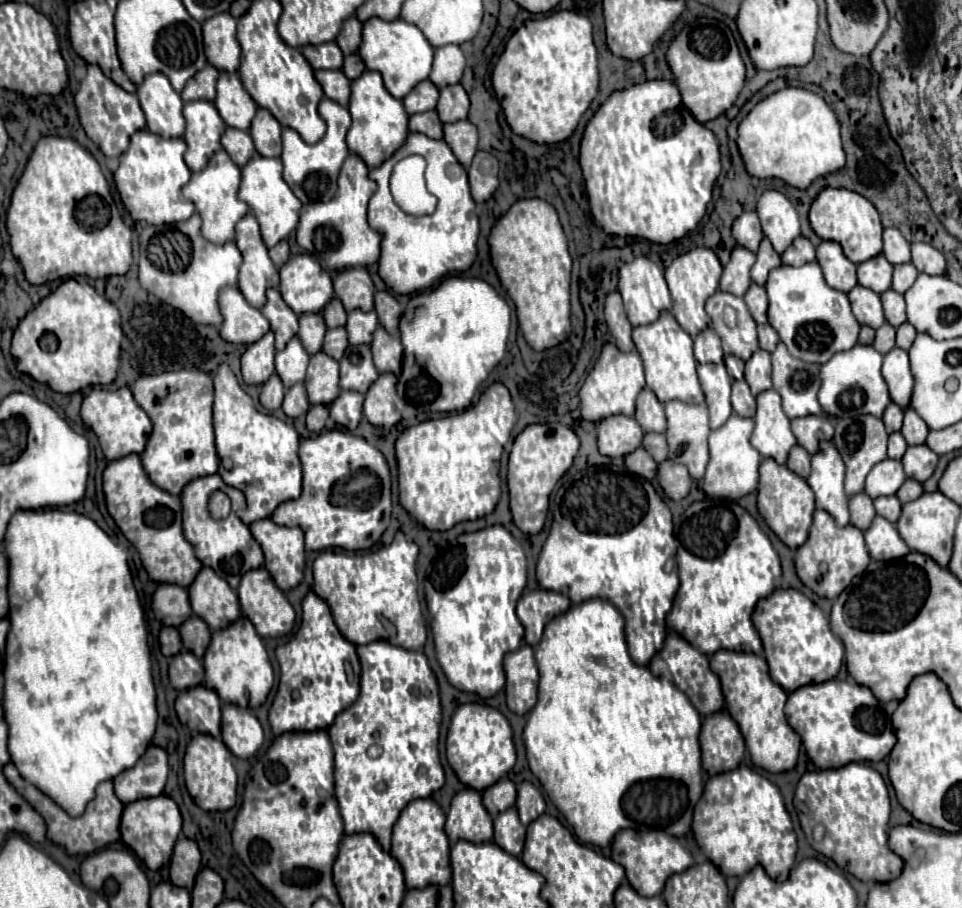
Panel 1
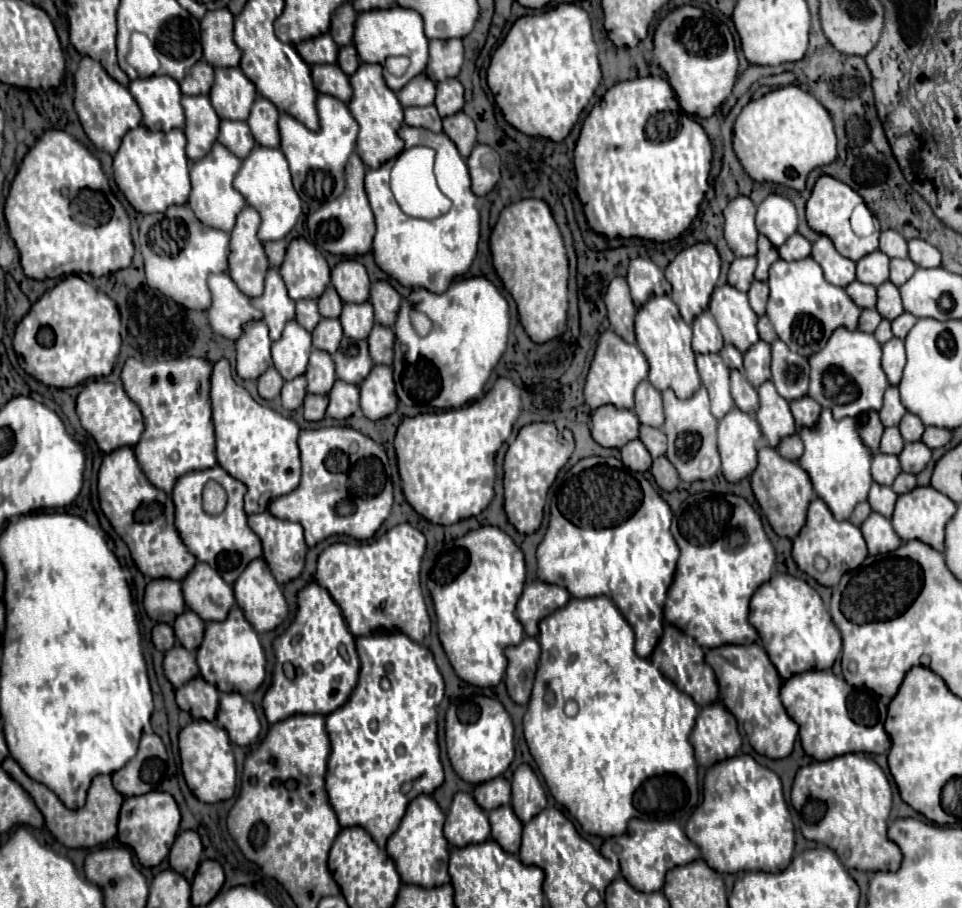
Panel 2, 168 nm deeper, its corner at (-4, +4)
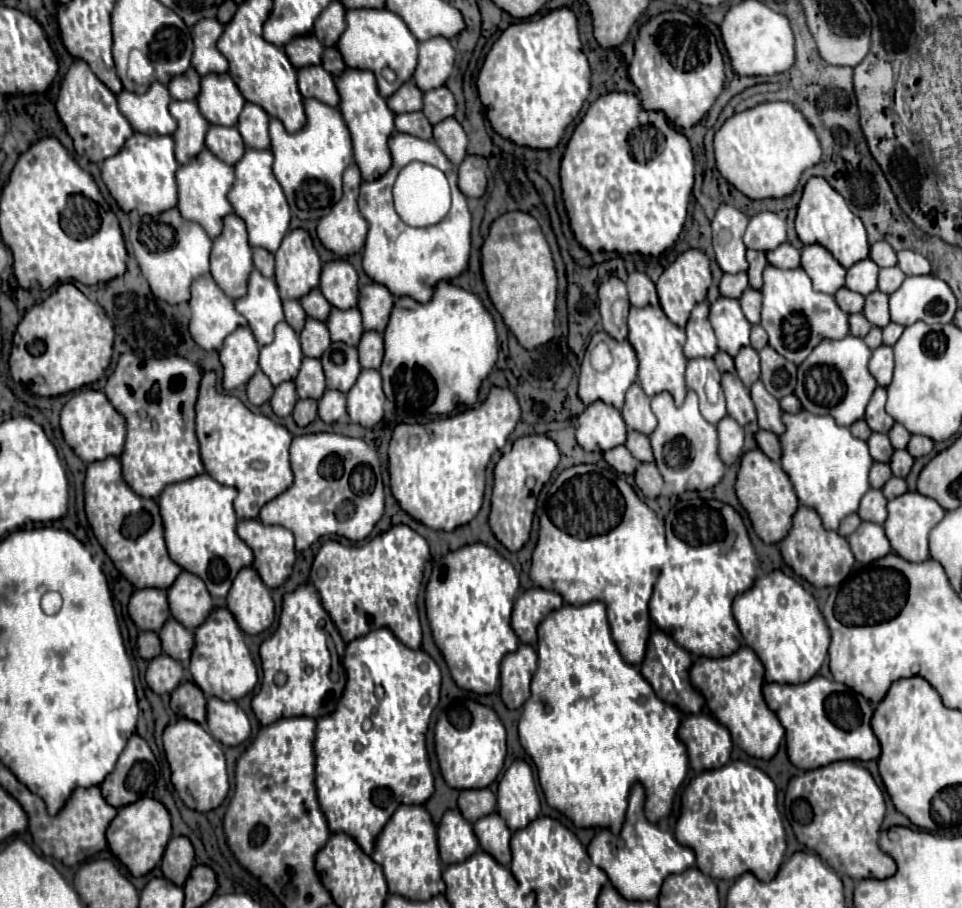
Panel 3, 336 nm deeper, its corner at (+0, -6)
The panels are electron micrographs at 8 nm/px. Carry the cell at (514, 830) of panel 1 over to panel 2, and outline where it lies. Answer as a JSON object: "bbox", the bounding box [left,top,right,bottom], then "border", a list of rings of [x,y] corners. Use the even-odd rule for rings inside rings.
{"bbox":[488,806,522,854],"border":[[[510,806],[496,808],[494,812],[488,812],[492,838],[502,846],[502,850],[510,854],[518,854],[520,850],[520,836],[522,836],[522,822],[514,816]]]}

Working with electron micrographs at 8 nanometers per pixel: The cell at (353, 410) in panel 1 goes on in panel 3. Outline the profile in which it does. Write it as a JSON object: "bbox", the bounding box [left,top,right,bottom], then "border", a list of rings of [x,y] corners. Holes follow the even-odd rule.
{"bbox":[318,390,346,424],"border":[[[326,390],[326,394],[318,402],[318,416],[326,424],[334,424],[344,414],[346,414],[346,394],[338,390]]]}

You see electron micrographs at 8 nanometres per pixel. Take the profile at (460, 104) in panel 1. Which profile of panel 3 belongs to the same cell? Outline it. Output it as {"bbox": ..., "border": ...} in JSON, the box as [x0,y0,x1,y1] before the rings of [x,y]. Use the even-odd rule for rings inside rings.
{"bbox":[422,86,456,124],"border":[[[440,86],[438,90],[428,90],[424,94],[424,110],[422,112],[426,114],[426,118],[432,124],[438,124],[438,122],[454,116],[456,100],[446,86]]]}

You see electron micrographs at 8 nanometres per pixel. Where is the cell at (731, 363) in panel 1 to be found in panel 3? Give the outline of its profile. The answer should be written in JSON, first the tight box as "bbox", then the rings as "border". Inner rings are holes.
{"bbox":[714,352,734,374],"border":[[[718,352],[714,356],[714,362],[716,362],[716,366],[718,366],[718,370],[722,374],[726,374],[726,372],[732,372],[734,374],[734,360],[726,352]]]}

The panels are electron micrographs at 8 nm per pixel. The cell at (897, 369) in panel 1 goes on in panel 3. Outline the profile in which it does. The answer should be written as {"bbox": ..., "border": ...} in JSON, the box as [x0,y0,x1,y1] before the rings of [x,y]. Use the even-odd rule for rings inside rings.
{"bbox":[870,346,894,388],"border":[[[878,346],[870,358],[870,374],[876,378],[878,386],[886,388],[894,374],[894,352],[890,346]]]}

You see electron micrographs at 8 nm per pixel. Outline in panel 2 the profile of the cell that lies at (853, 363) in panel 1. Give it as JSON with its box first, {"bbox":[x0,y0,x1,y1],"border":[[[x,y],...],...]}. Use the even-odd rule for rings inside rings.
{"bbox":[808,328,888,418],"border":[[[836,328],[826,342],[826,348],[808,356],[810,360],[810,388],[808,396],[822,408],[830,408],[834,418],[856,418],[863,412],[879,411],[884,390],[888,388],[886,374],[880,366],[882,348],[872,334],[862,330]]]}

